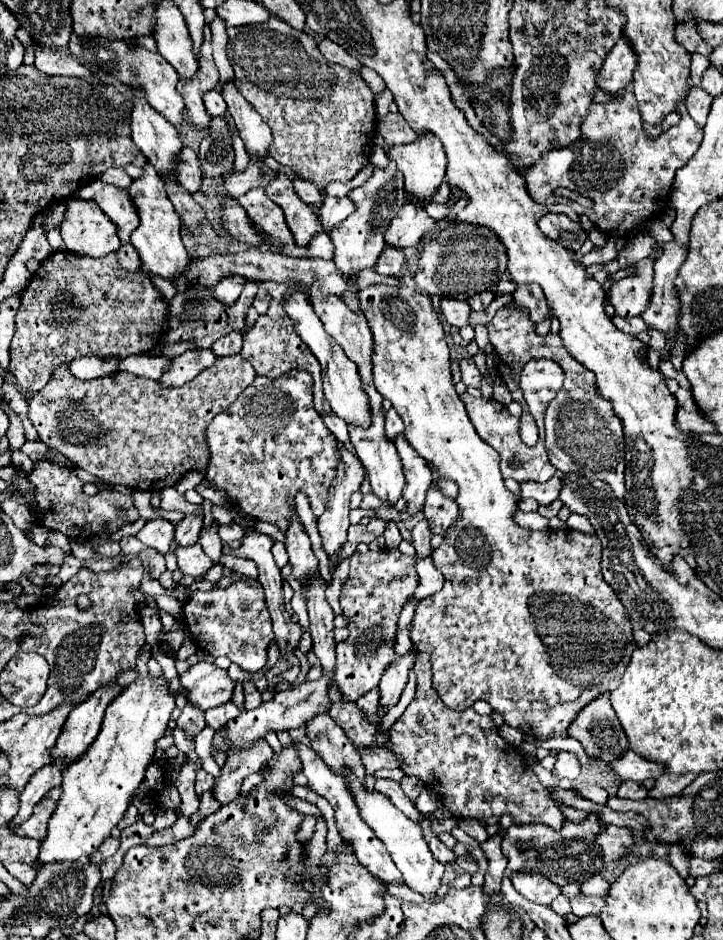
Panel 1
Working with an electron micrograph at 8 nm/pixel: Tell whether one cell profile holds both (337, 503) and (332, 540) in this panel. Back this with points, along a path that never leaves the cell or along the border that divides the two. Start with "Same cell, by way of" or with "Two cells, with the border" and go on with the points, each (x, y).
Same cell, by way of (335, 522)

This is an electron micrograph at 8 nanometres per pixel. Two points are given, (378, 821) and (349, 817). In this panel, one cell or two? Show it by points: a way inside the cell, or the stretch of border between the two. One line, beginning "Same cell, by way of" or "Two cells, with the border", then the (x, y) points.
Two cells, with the border (352, 791), (363, 821), (373, 831), (375, 837), (378, 837), (384, 843), (400, 874), (403, 874), (404, 883)

